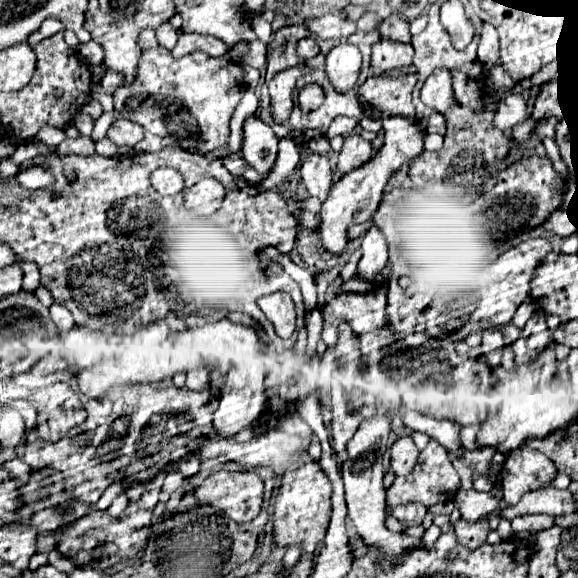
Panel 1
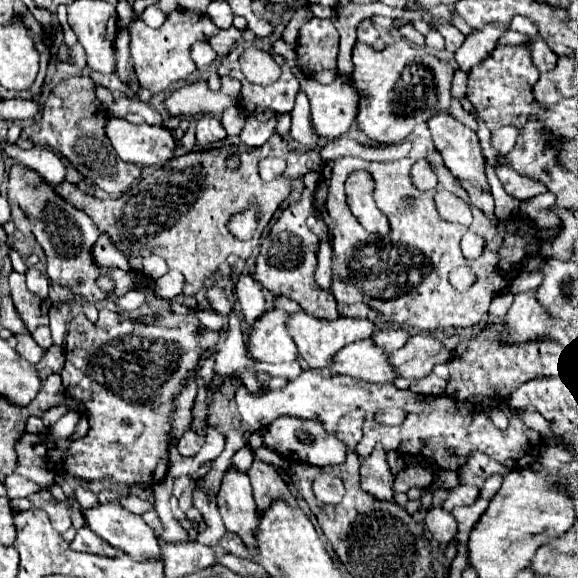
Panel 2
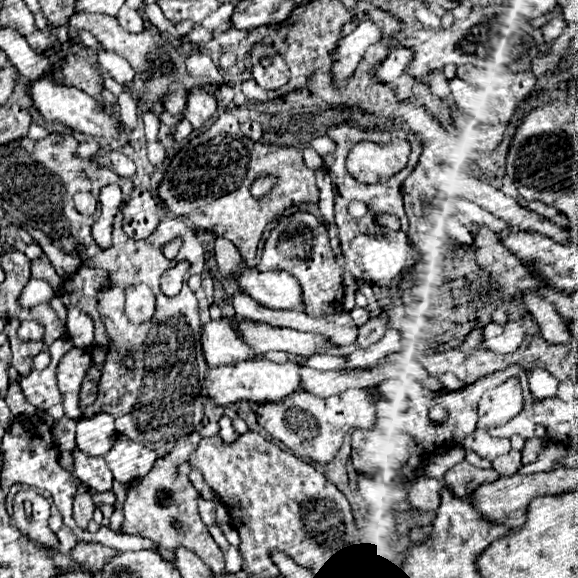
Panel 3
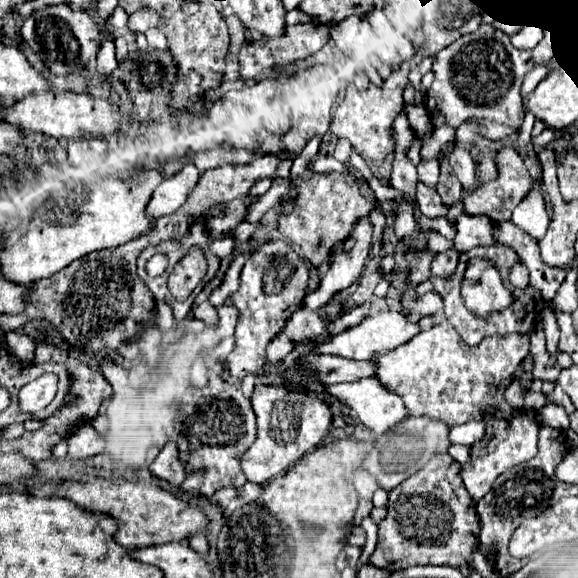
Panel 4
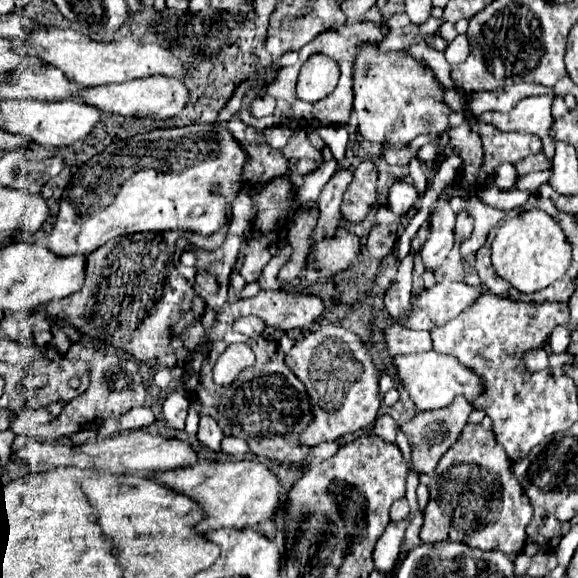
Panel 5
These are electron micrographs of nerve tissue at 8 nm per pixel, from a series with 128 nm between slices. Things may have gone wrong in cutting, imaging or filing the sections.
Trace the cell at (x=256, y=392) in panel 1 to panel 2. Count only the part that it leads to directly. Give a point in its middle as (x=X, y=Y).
(x=317, y=341)

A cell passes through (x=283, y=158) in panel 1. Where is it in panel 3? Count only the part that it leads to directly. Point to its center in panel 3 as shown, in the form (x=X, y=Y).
(x=298, y=244)

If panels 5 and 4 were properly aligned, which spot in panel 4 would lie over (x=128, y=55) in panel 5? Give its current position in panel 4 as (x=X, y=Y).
(x=91, y=77)

